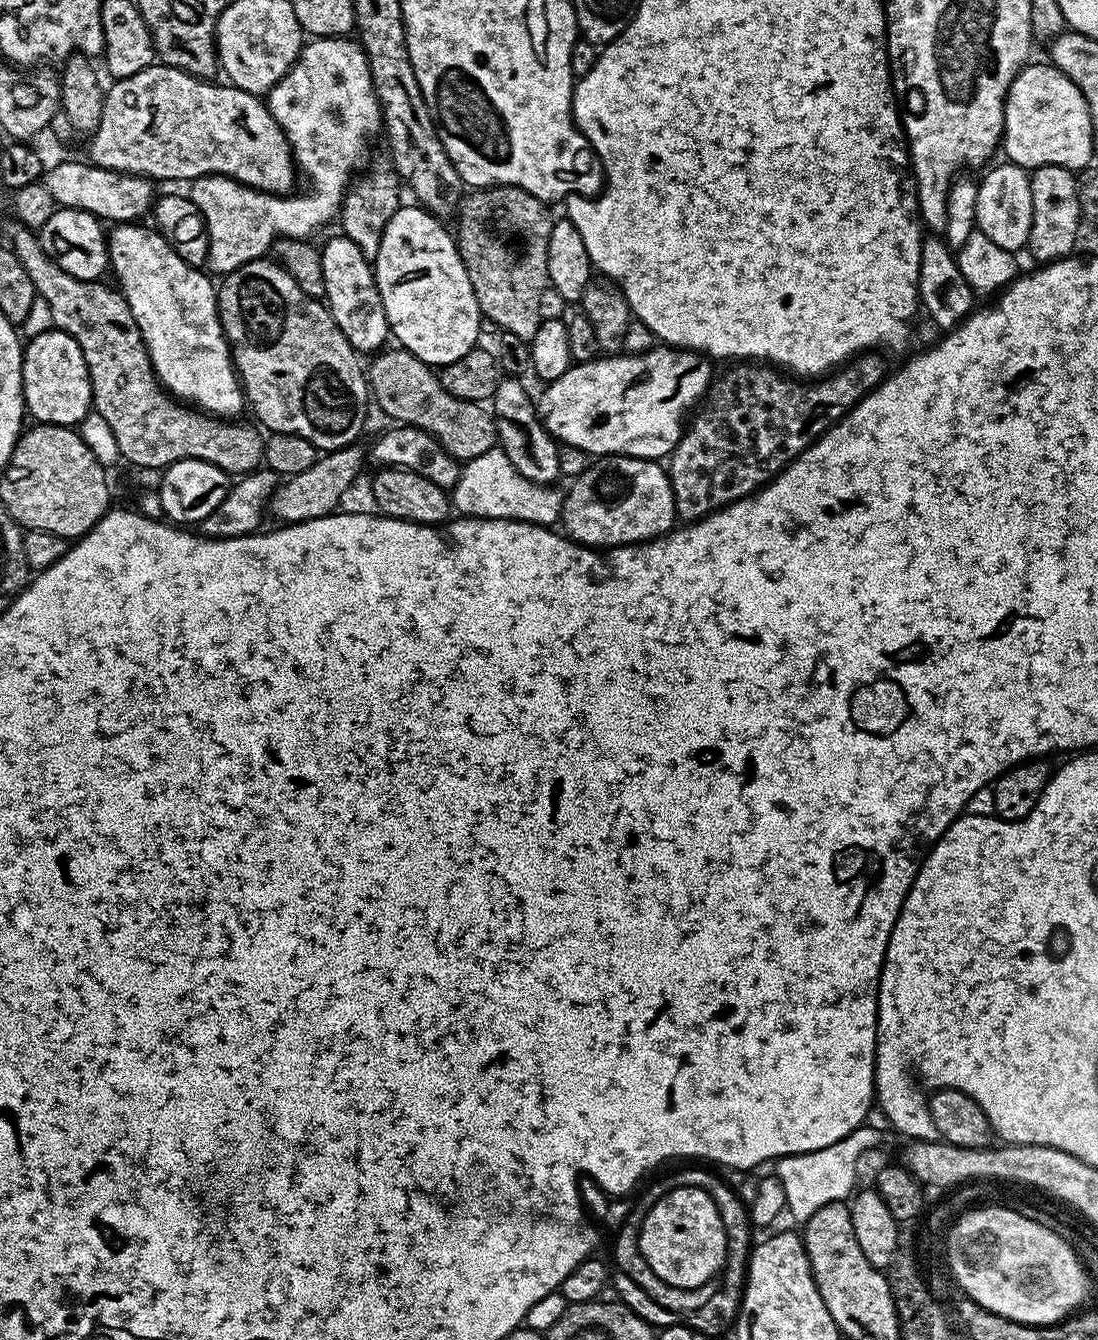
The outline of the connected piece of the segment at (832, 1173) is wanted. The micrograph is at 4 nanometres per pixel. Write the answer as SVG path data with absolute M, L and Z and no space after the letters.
M868 1127L855 1128L849 1136L834 1142L834 1146L822 1146L822 1150L782 1156L775 1161L774 1174L786 1190L786 1212L789 1217L792 1215L797 1222L803 1222L818 1214L822 1206L847 1201L853 1195L857 1187L856 1171L860 1168L860 1155L876 1144L876 1132Z

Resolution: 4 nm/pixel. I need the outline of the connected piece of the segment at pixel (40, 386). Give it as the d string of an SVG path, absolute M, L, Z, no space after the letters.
M53 330L46 334L31 337L23 345L24 357L22 358L22 390L24 391L24 407L27 415L33 421L42 424L62 424L65 426L79 425L79 420L84 420L93 411L92 383L86 366L86 358L82 358L82 346L70 338L70 334Z

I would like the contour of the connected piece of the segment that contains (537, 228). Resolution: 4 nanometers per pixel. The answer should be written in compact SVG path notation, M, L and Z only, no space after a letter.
M494 186L469 191L454 213L456 249L466 266L466 274L470 278L470 286L474 290L474 298L483 319L493 320L501 333L513 332L529 342L540 329L538 298L542 298L542 290L550 287L546 258L554 216L548 213L548 208L545 201L534 198L534 194L526 194L526 190L514 186Z

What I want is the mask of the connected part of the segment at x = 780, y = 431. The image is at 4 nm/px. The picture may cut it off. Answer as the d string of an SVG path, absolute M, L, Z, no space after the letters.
M876 350L861 352L831 374L811 382L786 378L781 369L764 362L740 362L729 367L732 369L725 376L717 375L666 464L668 477L672 480L677 517L684 522L701 520L743 496L751 496L770 483L823 432L839 422L863 396L870 394L883 382L885 376L889 375L890 367L880 356L883 355Z

